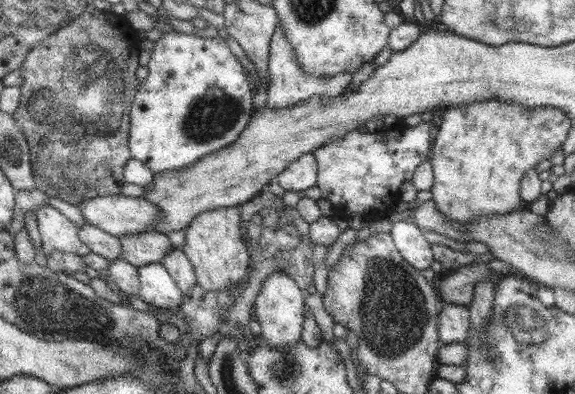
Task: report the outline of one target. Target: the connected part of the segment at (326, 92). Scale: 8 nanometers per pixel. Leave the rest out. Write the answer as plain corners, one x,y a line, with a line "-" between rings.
277,23
274,34
271,36
268,49
267,62
267,97
266,108
288,108
305,101
307,98
318,96
336,96
350,82
350,74
342,72
340,74
325,78
317,75
306,75
300,63
296,61
296,51
289,45
288,39
284,35
284,27

